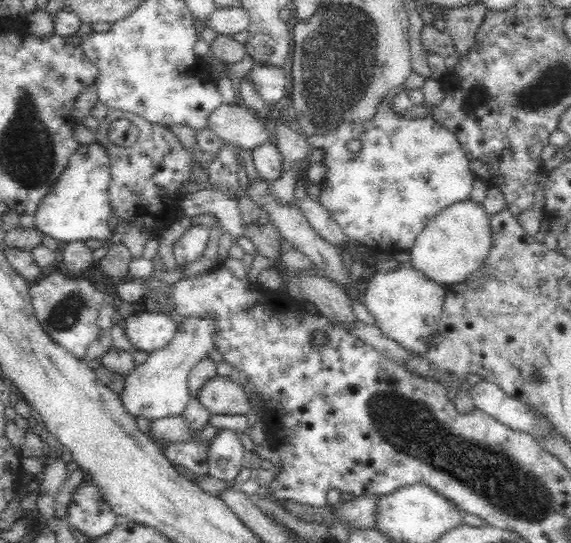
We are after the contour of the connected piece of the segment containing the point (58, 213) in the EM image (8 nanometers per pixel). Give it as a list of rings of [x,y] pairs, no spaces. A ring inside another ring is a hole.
[[[100,144],[80,145],[67,160],[64,170],[42,197],[36,210],[34,226],[61,243],[96,238],[106,240],[110,234],[111,202],[109,186],[111,168],[106,149]]]

